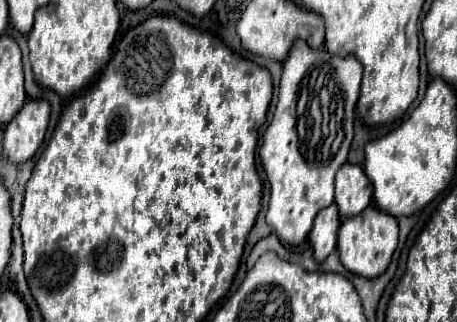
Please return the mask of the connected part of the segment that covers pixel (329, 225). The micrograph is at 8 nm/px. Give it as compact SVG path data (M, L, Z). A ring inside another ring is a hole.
M329 205L317 213L315 225L309 233L309 241L313 245L313 255L317 261L325 261L327 255L337 245L337 231L341 227L337 205Z

